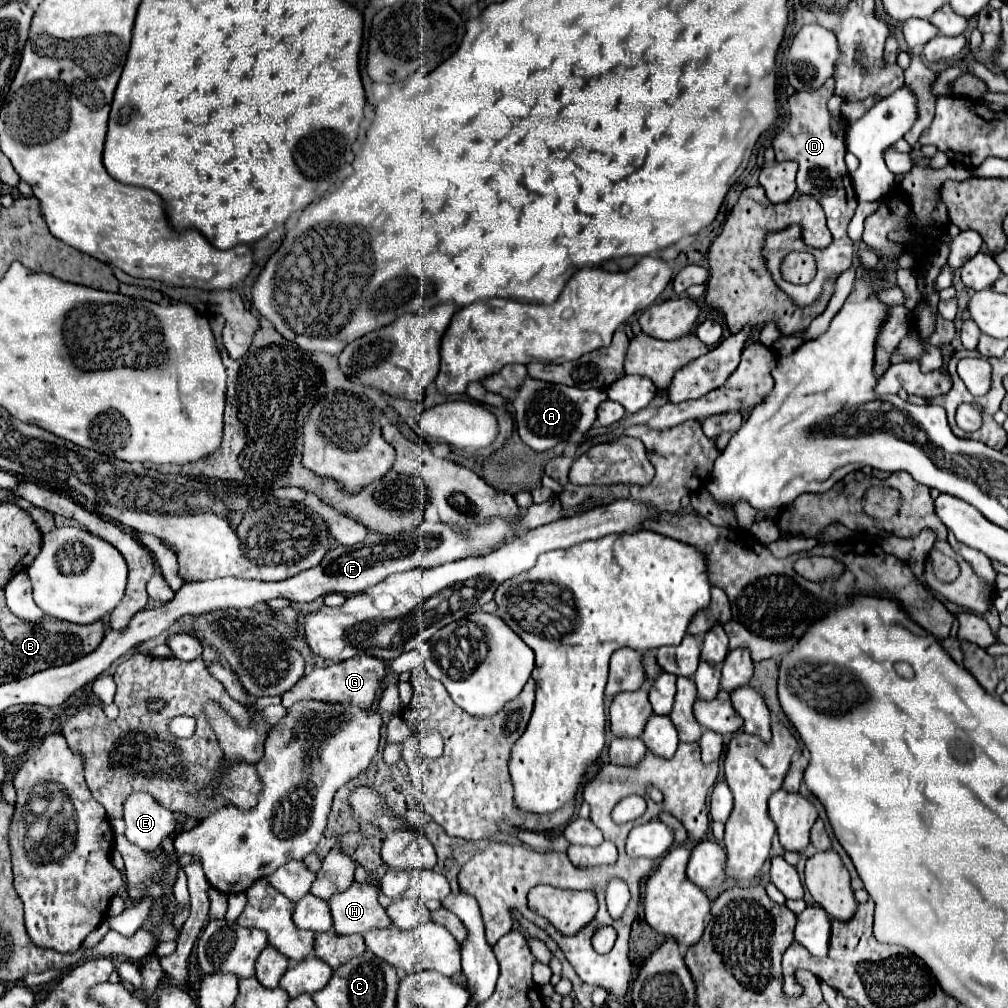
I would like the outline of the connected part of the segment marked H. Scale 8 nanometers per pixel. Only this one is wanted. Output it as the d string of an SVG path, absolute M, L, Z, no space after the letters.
M357 881L347 891L333 895L329 907L337 935L363 935L369 929L385 929L393 925L377 897L375 885Z

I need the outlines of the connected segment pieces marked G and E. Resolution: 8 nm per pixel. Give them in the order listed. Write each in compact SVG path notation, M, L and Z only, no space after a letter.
M357 655L357 657L341 661L337 665L317 667L309 675L303 675L289 691L285 691L283 705L291 707L297 701L317 699L321 703L351 703L351 705L357 705L367 711L375 703L385 675L387 675L387 663L383 659L369 657L369 655Z
M133 793L125 801L125 837L143 851L157 851L161 839L175 831L177 821L151 795Z

